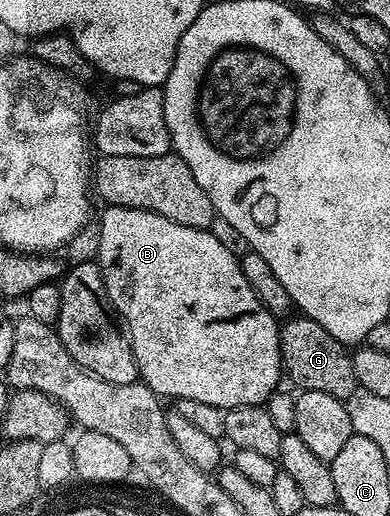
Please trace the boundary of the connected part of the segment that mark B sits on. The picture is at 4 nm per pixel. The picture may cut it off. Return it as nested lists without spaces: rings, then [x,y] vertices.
[[[113,205],[104,208],[103,218],[99,221],[99,257],[97,256],[97,264],[101,275],[103,276],[103,282],[105,283],[105,291],[107,292],[107,297],[111,301],[111,307],[115,310],[116,314],[121,318],[122,324],[125,326],[126,336],[129,338],[131,343],[131,350],[135,356],[135,362],[139,368],[139,377],[141,378],[142,384],[148,385],[153,392],[158,393],[160,398],[168,399],[167,397],[172,397],[172,399],[178,399],[184,397],[185,399],[197,399],[197,403],[213,403],[213,407],[222,409],[224,411],[228,409],[236,409],[242,405],[263,405],[266,401],[271,398],[272,393],[276,392],[280,388],[279,377],[281,381],[281,374],[283,373],[283,356],[279,350],[279,326],[280,322],[277,318],[271,314],[263,305],[261,299],[258,295],[254,293],[253,287],[249,285],[248,279],[245,277],[245,273],[242,271],[240,265],[240,258],[233,255],[233,251],[229,251],[224,245],[222,245],[217,238],[212,235],[210,229],[194,229],[193,227],[185,227],[181,223],[173,223],[169,219],[165,219],[161,215],[156,213],[150,213],[144,209],[126,209],[120,205]]]

